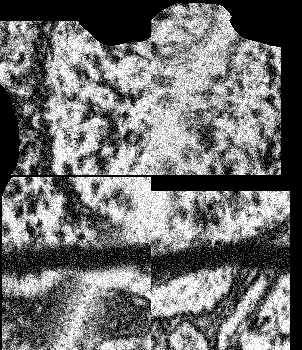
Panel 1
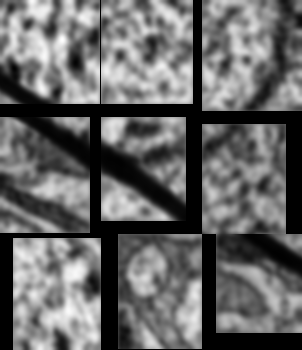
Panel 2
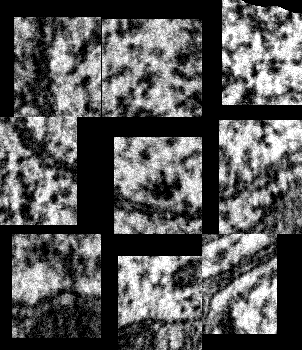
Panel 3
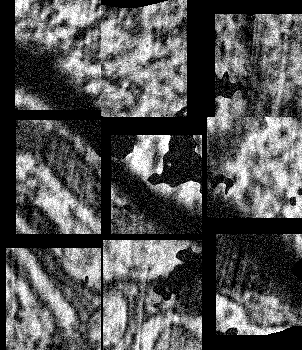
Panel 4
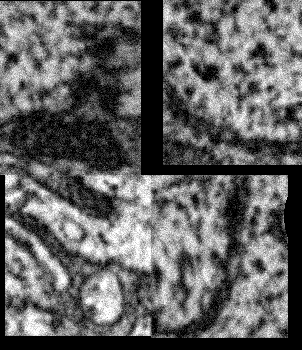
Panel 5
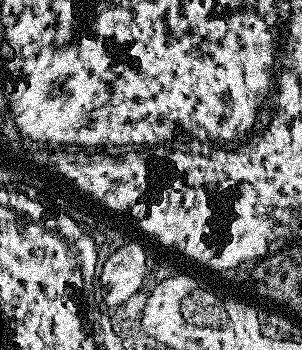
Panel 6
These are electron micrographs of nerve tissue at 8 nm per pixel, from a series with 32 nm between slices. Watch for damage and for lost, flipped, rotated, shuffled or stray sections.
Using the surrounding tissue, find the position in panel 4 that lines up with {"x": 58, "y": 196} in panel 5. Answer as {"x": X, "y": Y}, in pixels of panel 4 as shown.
{"x": 70, "y": 190}

